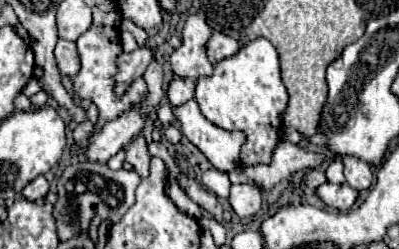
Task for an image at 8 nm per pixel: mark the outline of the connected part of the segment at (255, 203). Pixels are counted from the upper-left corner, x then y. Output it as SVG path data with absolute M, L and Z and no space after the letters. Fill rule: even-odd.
M235 184L231 186L229 202L237 216L253 216L261 208L261 190L251 184Z

